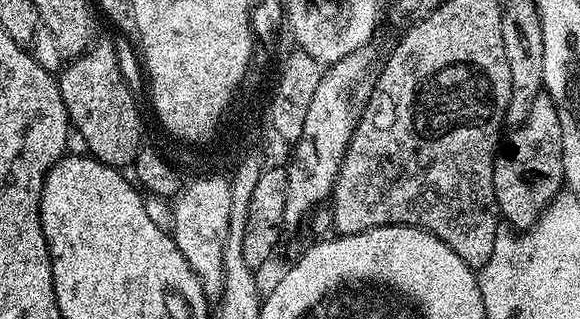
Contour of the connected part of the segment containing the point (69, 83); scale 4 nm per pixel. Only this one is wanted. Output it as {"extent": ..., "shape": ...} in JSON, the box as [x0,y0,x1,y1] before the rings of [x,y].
{"extent":[60,40,144,171],"shape":[[[111,40],[99,41],[61,68],[60,94],[71,128],[82,133],[89,154],[111,169],[124,171],[135,162],[142,148],[140,140],[144,129],[140,126],[140,109],[136,106],[138,97],[122,79],[115,44]]]}

